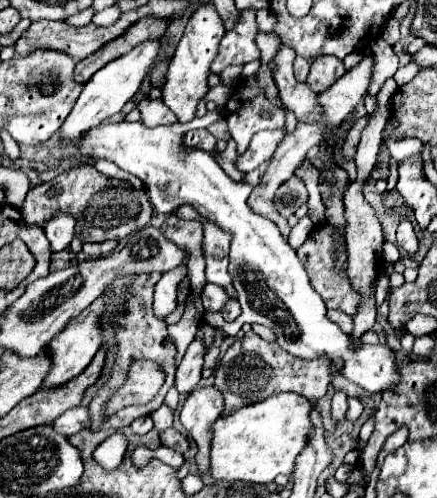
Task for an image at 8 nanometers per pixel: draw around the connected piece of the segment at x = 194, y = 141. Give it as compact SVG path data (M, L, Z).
M203 128L203 130L191 130L191 132L187 132L187 136L185 136L185 144L187 146L195 146L195 148L201 148L201 150L205 150L205 152L211 152L211 150L215 150L215 138L211 136L211 132L207 130L207 128Z

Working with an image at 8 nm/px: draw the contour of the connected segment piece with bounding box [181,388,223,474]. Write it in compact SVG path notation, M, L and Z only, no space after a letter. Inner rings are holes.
M197 388L185 400L181 410L181 424L189 436L197 442L197 470L203 474L209 470L209 450L211 450L211 430L219 414L223 412L223 396L215 388Z

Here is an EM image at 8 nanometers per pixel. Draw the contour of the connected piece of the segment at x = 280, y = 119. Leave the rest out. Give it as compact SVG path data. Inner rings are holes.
M255 78L243 80L235 90L229 102L225 104L225 118L229 122L229 132L241 152L247 150L251 138L259 130L275 130L285 126L283 110L269 104L263 90L255 84ZM263 112L271 114L269 118Z

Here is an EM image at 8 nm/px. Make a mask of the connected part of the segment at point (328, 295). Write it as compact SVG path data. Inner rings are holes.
M329 224L315 226L313 232L309 234L307 242L297 250L297 256L305 264L305 270L311 278L311 286L321 294L325 306L327 308L337 308L337 310L327 311L328 318L337 323L343 332L349 334L353 329L351 316L355 316L355 312L359 310L359 304L361 304L361 292L355 292L355 288L353 288L345 270L339 272L339 268L335 268L335 236L331 232L331 226Z

